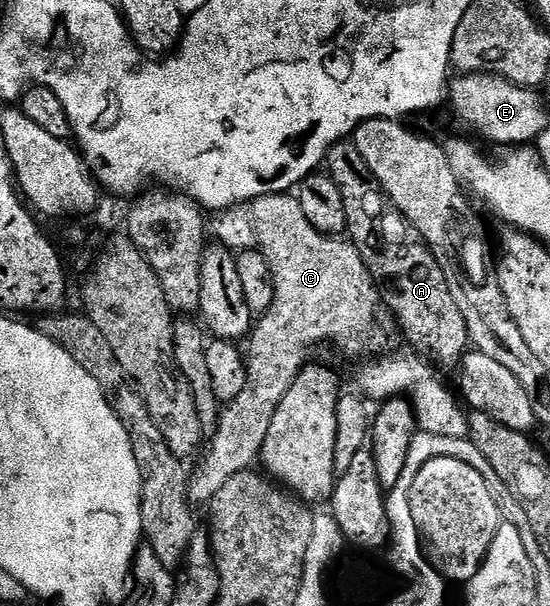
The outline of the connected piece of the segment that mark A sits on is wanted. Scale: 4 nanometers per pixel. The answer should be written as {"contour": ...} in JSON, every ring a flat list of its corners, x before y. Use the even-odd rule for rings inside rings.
{"contour":[[345,139,332,145,325,157,325,166,329,176,338,185,345,204,345,232,348,239,362,256,363,265,370,271,377,284,383,287,382,300,385,308,391,316,394,315,403,337,410,343,409,348,436,365,452,359,461,360,470,345,465,319,462,311,454,305,442,267,434,258,429,245,425,243,423,235,393,207,381,185,374,179,370,167,362,159,362,155,358,154,355,142]]}

